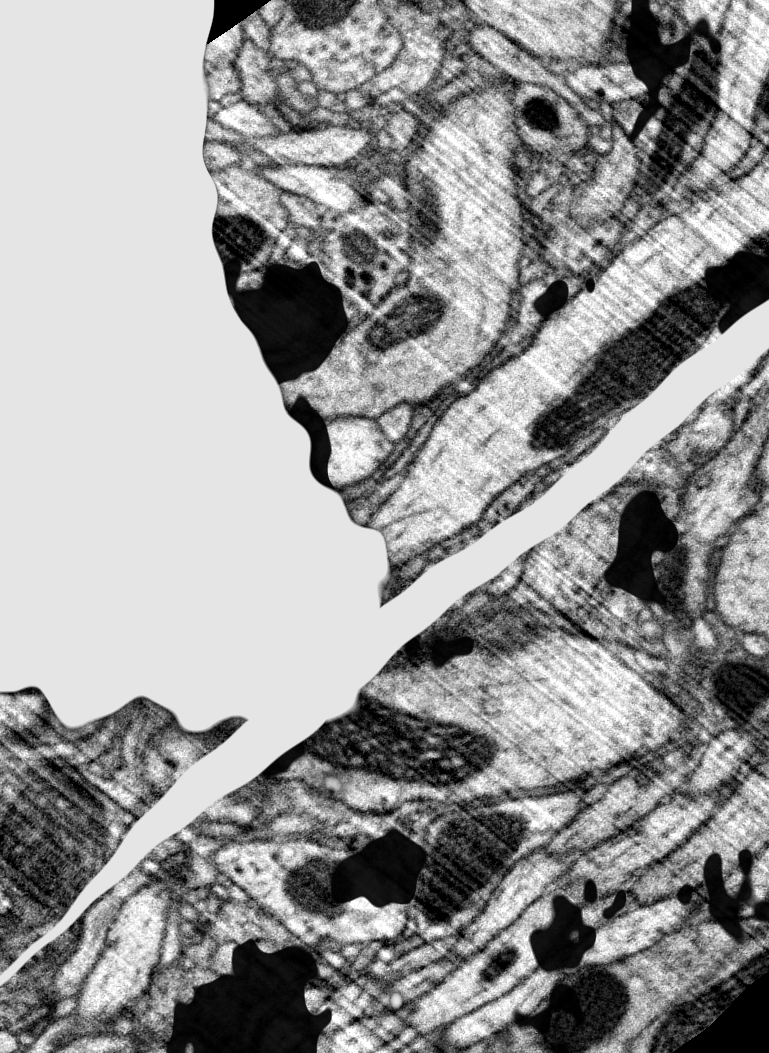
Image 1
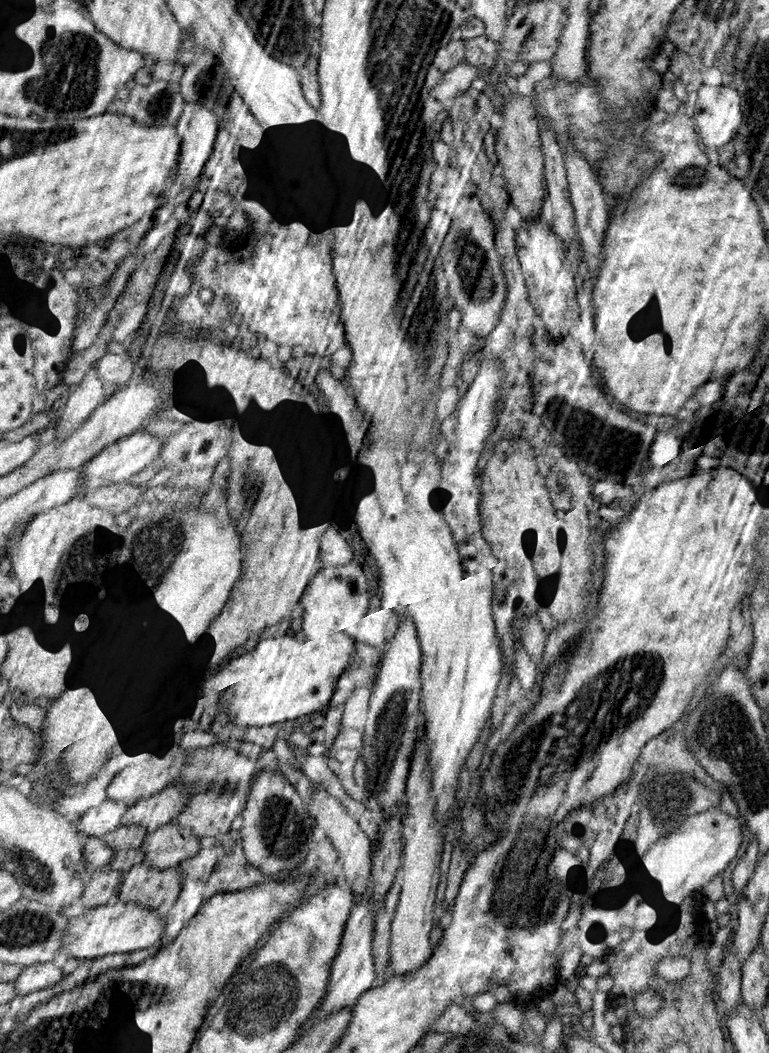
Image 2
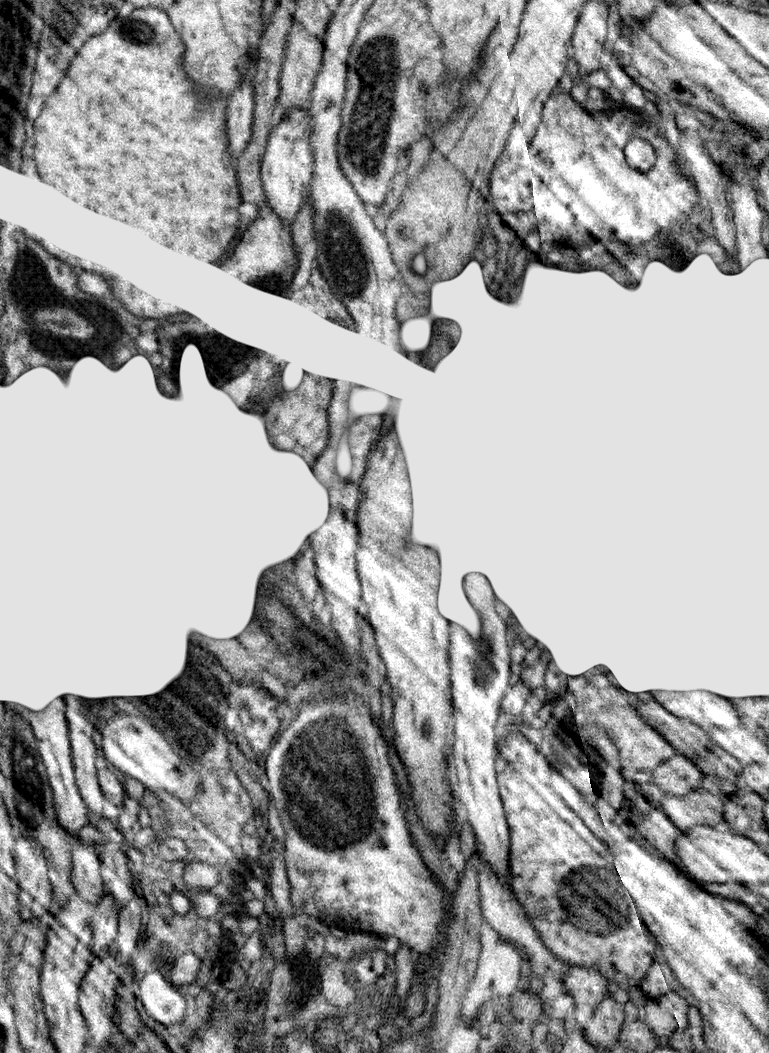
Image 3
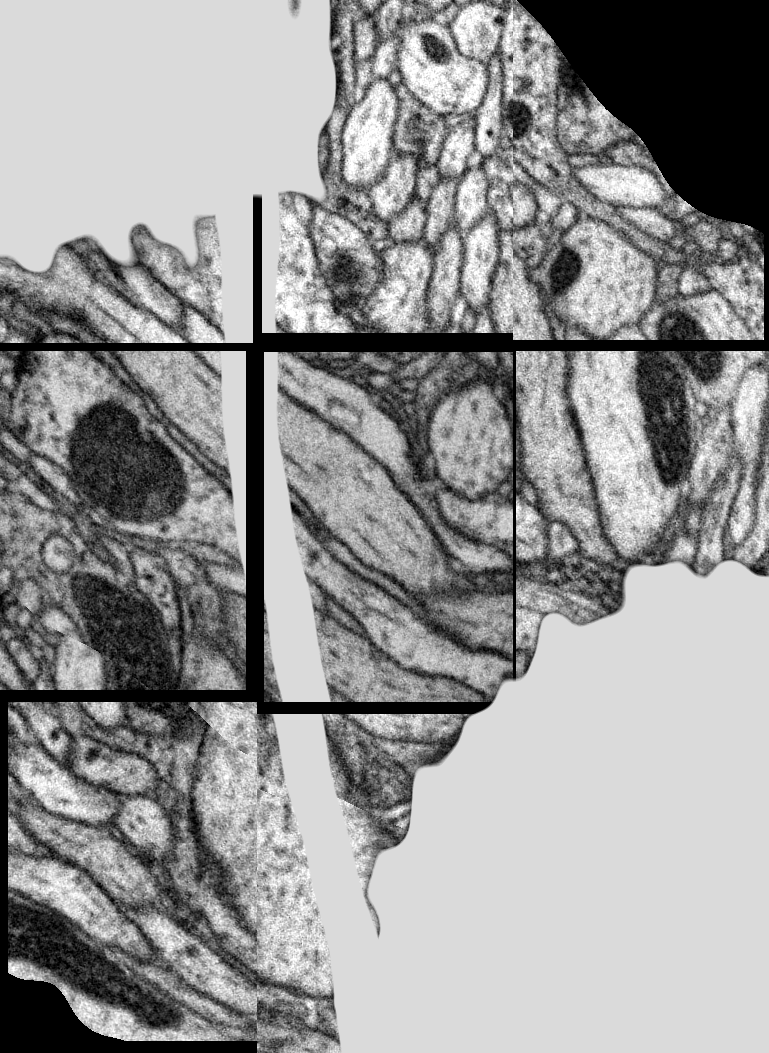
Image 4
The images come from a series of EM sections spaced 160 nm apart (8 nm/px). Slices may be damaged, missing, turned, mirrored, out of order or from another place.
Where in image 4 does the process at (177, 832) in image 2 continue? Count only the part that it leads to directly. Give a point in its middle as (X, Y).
(407, 227)

